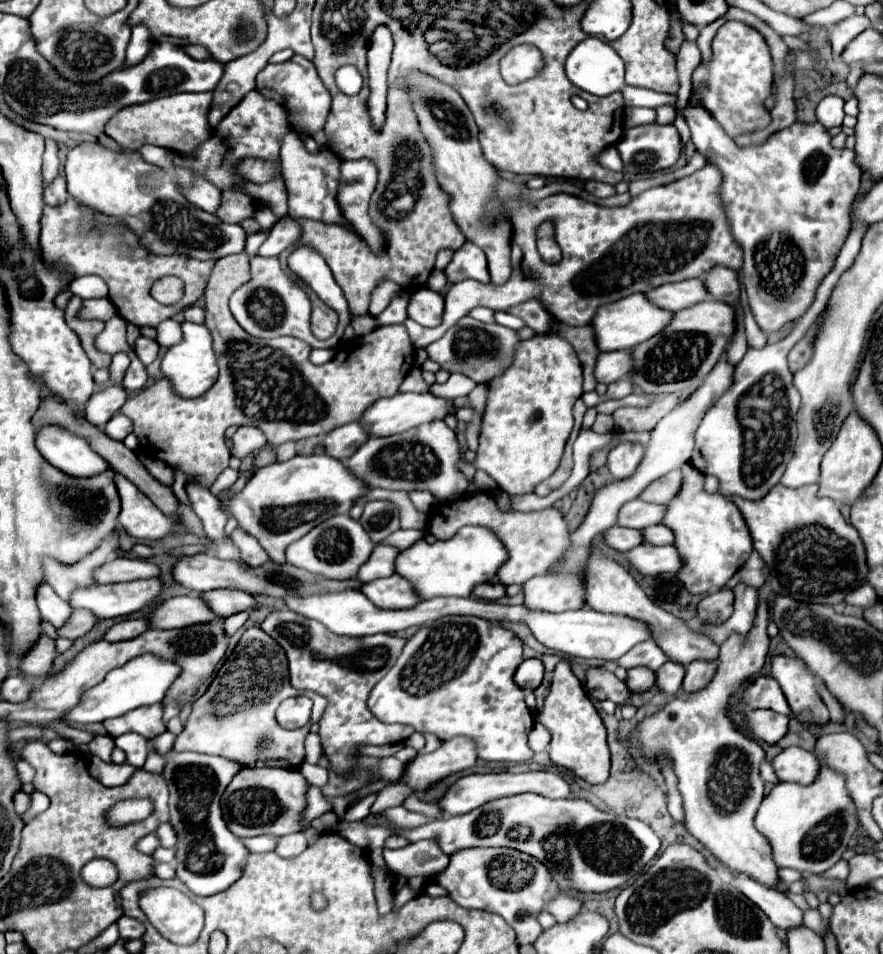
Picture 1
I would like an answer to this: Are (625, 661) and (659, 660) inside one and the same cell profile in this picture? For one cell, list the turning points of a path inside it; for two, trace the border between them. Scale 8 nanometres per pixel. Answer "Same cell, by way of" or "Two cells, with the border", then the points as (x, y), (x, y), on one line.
Same cell, by way of (651, 654)

